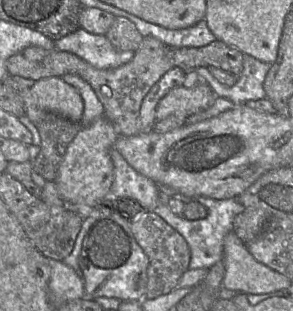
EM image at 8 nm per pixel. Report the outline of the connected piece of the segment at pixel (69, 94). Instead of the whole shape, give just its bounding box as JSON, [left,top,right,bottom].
[31,77,84,123]

